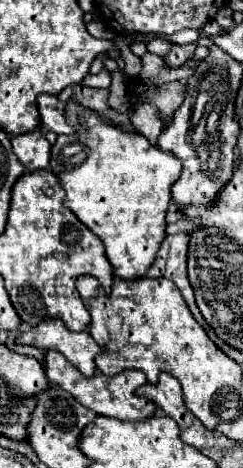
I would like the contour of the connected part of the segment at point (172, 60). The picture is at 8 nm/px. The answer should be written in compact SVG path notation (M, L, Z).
M191 43L189 45L173 44L170 52L163 58L171 68L179 68L179 66L182 66L187 60L194 57L193 52L196 46L196 43Z

